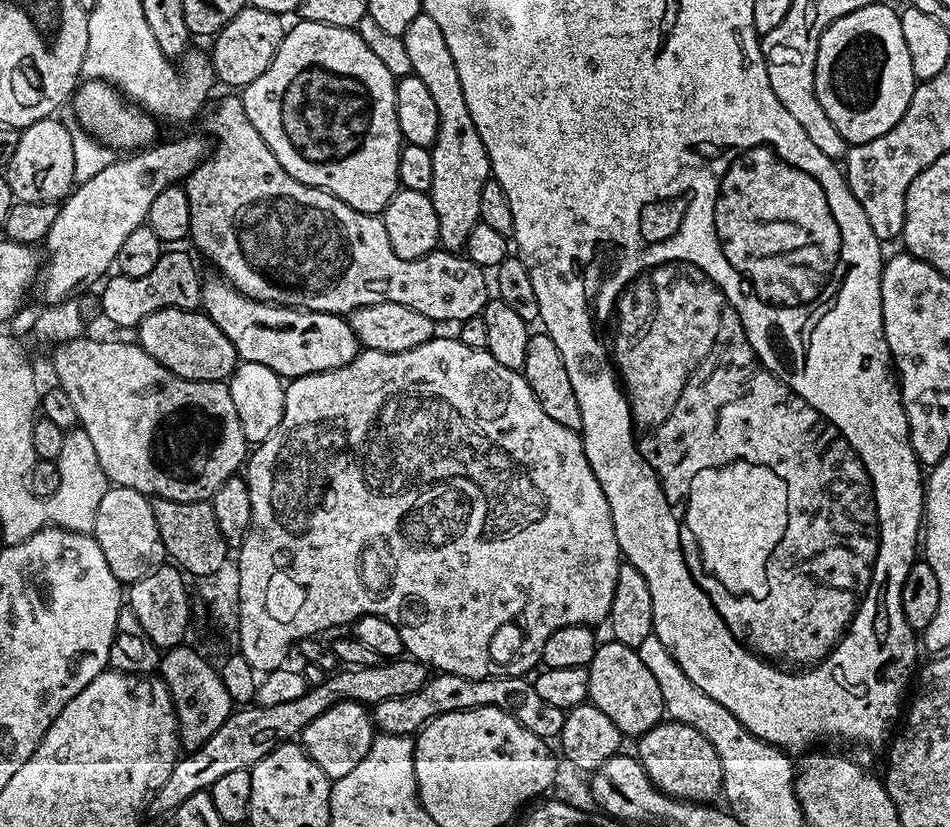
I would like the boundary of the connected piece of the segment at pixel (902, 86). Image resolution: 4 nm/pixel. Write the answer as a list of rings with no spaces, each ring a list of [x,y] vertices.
[[[873,2],[838,18],[822,34],[818,42],[816,69],[814,70],[814,90],[826,118],[834,122],[838,134],[849,145],[865,144],[874,138],[882,138],[906,114],[910,98],[917,86],[914,66],[910,66],[910,50],[906,50],[906,38],[902,35],[900,12],[888,4]]]

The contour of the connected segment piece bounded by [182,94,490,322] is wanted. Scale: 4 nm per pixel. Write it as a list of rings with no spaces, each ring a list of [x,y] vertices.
[[[236,94],[228,95],[232,96],[222,97],[216,105],[213,103],[207,109],[209,112],[208,117],[206,117],[207,112],[203,117],[203,120],[205,119],[203,131],[214,141],[214,147],[211,149],[208,159],[203,160],[189,174],[187,180],[183,181],[182,187],[190,202],[190,230],[188,231],[190,244],[193,244],[220,271],[217,273],[232,287],[237,288],[243,296],[249,296],[251,300],[261,300],[267,304],[281,304],[283,308],[299,308],[305,312],[351,314],[356,308],[374,306],[378,302],[398,302],[398,306],[410,306],[410,310],[418,310],[418,314],[426,314],[426,318],[437,322],[443,322],[443,320],[461,322],[483,313],[490,299],[490,280],[489,277],[488,280],[484,277],[487,276],[485,269],[479,268],[474,261],[468,259],[467,255],[443,250],[437,250],[413,260],[398,258],[398,254],[394,254],[394,246],[390,246],[386,226],[379,215],[354,210],[334,194],[290,178],[290,174],[286,174],[286,170],[282,170],[278,158],[274,158],[270,146],[266,146],[266,142],[262,142],[262,134],[258,134],[258,130],[254,130],[254,126],[250,122],[250,118],[246,118],[243,99]]]

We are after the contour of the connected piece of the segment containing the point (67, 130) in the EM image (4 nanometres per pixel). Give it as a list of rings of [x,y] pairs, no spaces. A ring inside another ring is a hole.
[[[49,118],[23,129],[18,138],[18,150],[14,150],[14,158],[8,163],[6,179],[16,200],[47,204],[63,201],[78,180],[74,174],[72,128],[64,125],[60,118]]]

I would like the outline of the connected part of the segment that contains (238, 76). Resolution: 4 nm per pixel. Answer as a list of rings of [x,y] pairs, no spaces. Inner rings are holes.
[[[246,7],[224,29],[214,37],[213,48],[210,48],[212,68],[216,71],[216,79],[221,85],[229,84],[229,89],[243,90],[247,84],[254,82],[258,74],[270,66],[274,54],[278,54],[278,46],[282,46],[282,38],[286,31],[284,16],[266,10]]]

